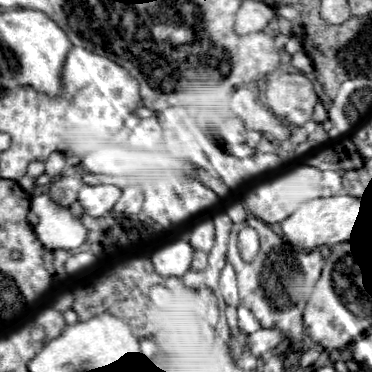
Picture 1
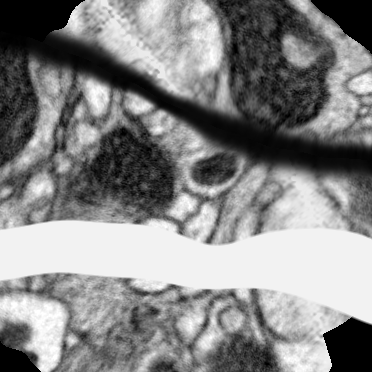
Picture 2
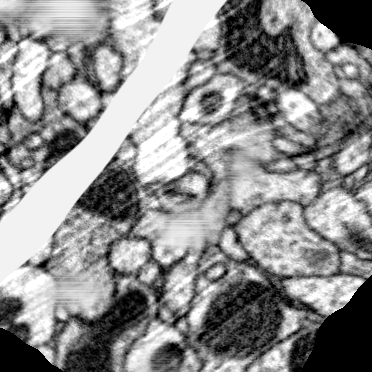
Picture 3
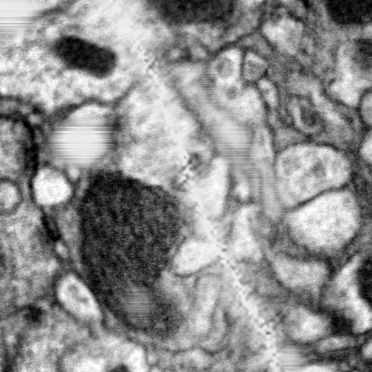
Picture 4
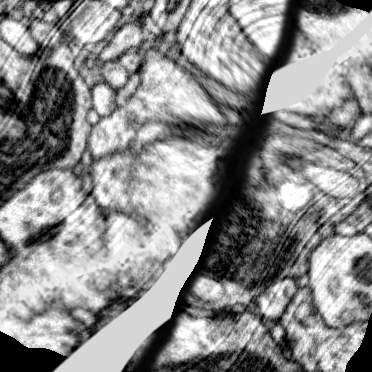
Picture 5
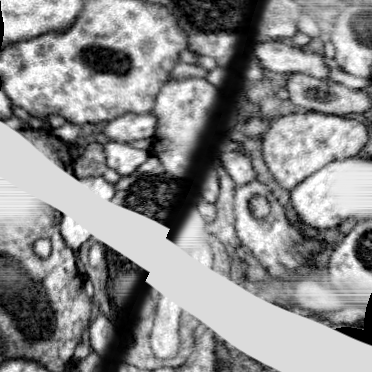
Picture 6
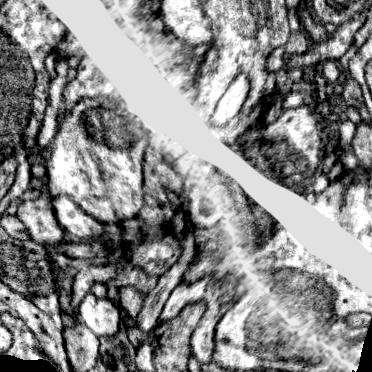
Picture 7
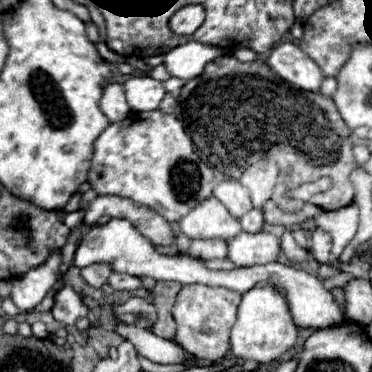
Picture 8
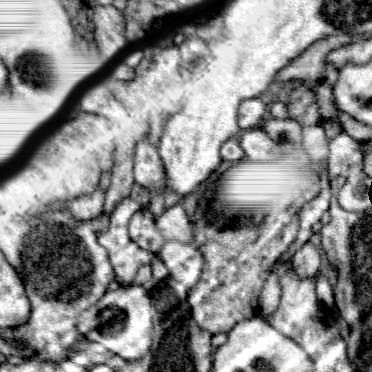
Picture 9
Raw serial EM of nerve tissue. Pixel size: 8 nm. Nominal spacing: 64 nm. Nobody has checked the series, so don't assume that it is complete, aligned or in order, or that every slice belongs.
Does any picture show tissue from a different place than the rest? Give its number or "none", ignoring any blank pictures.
7

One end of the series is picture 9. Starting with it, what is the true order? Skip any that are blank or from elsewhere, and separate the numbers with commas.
9, 3, 2, 1, 5, 6, 4, 8

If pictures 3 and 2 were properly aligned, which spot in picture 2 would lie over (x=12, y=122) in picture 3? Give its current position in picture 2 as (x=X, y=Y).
(x=78, y=107)

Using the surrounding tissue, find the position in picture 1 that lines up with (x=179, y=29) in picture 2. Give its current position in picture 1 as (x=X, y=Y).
(x=84, y=85)

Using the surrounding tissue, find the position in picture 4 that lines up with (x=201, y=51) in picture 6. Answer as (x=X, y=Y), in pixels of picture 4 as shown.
(x=168, y=42)

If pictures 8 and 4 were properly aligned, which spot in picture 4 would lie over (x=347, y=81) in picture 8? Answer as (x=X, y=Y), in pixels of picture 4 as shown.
(x=100, y=354)

